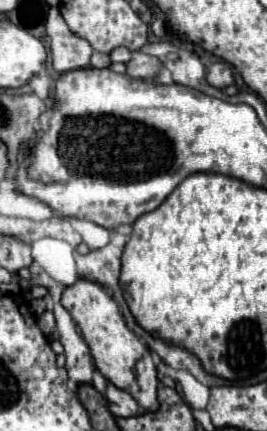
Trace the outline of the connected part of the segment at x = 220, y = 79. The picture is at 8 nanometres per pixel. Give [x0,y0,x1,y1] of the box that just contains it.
[206,61,234,89]

